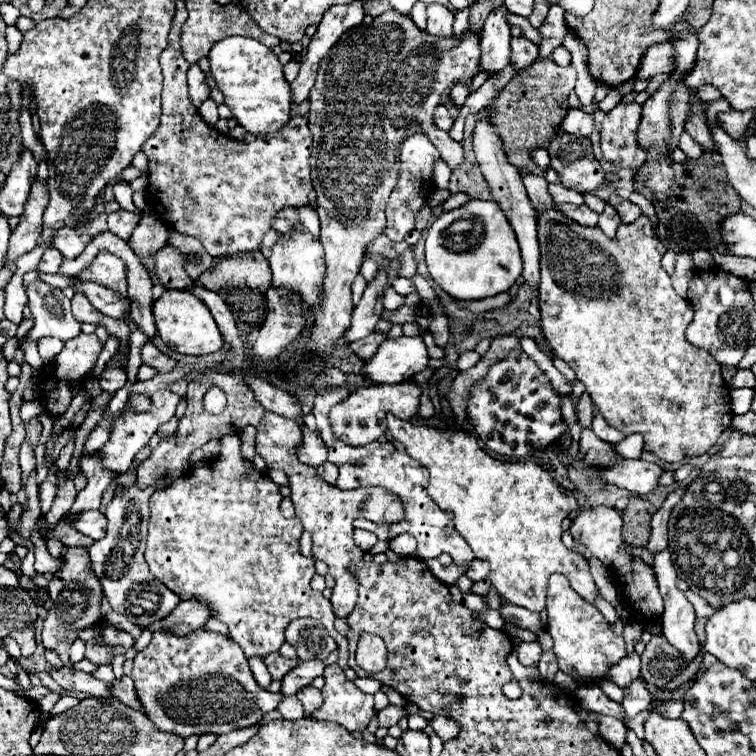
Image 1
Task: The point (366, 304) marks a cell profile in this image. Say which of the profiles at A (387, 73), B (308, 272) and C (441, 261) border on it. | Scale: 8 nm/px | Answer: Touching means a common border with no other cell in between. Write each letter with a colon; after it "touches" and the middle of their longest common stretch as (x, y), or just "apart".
A: touches (350, 319)
B: apart
C: apart

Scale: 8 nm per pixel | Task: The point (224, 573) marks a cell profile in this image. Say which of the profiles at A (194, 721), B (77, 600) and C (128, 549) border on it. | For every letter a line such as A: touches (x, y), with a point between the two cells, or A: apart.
A: touches (239, 646)
B: apart
C: touches (145, 548)

